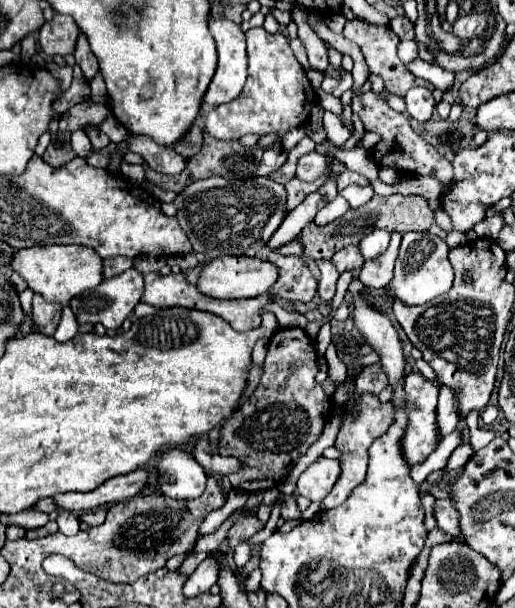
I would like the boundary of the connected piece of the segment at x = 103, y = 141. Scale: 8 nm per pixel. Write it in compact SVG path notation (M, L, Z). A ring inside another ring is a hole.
M87 126L85 132L87 132L87 136L91 138L91 144L93 144L95 150L103 150L103 148L107 148L107 146L111 144L108 136L102 132L97 132L93 126Z

